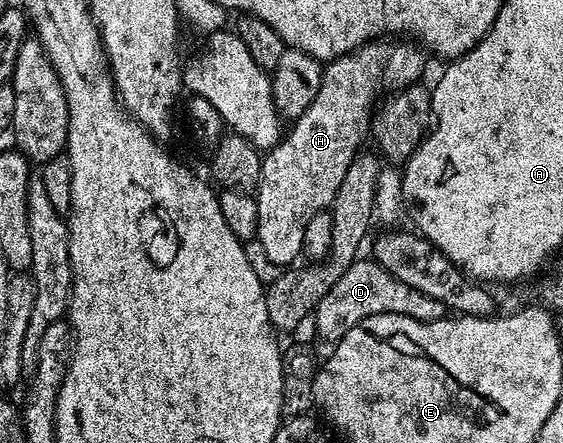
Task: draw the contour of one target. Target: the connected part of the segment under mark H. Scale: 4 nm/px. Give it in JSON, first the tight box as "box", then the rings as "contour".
{"box":[254,37,425,269],"contour":[[[385,37],[364,43],[358,49],[331,60],[324,67],[322,85],[318,85],[318,97],[310,101],[310,109],[306,109],[302,117],[295,119],[289,126],[292,128],[283,132],[280,142],[261,158],[260,186],[254,192],[258,205],[256,239],[260,241],[270,263],[276,264],[280,269],[295,264],[299,260],[296,258],[301,258],[306,225],[310,222],[310,217],[314,217],[314,213],[331,208],[338,193],[338,185],[342,185],[343,179],[346,178],[346,169],[350,169],[356,156],[361,154],[363,147],[360,146],[367,139],[369,142],[374,108],[378,103],[376,95],[403,91],[404,88],[421,82],[425,52],[415,42],[399,43],[398,40],[396,37]]]}

